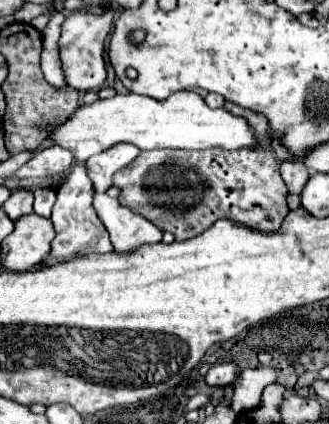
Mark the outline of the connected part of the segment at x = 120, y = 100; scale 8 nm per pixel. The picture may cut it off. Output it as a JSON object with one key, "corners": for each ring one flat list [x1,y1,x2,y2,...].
{"corners":[[181,91,173,93,165,101,155,101,145,95,115,95,111,99,97,99,91,105,77,107,65,123,53,125,47,131,47,137,69,149,75,161,85,163,91,155,97,155,117,143,131,143,141,151,151,149,211,149,221,147,227,151,235,151,239,147,253,149,257,147,257,139,253,131,247,127,245,119,233,117,229,111,209,109,205,101,197,93]]}

